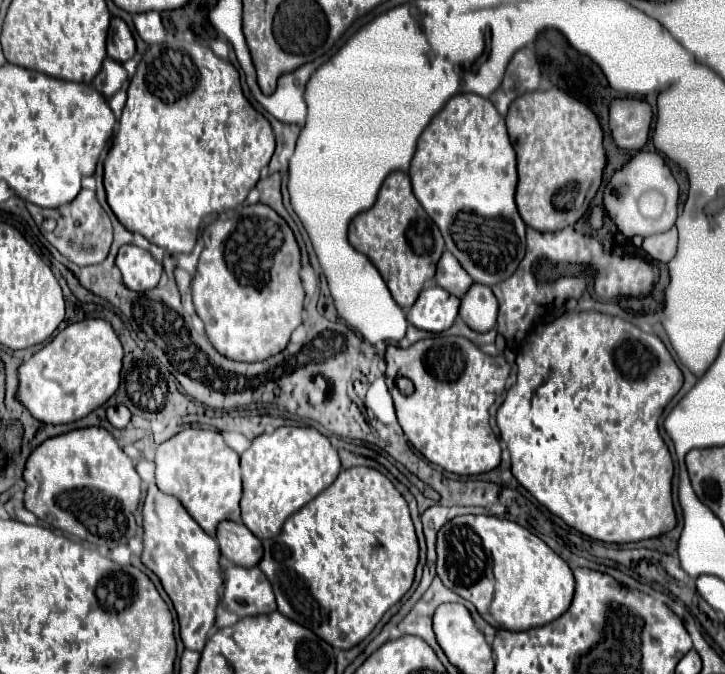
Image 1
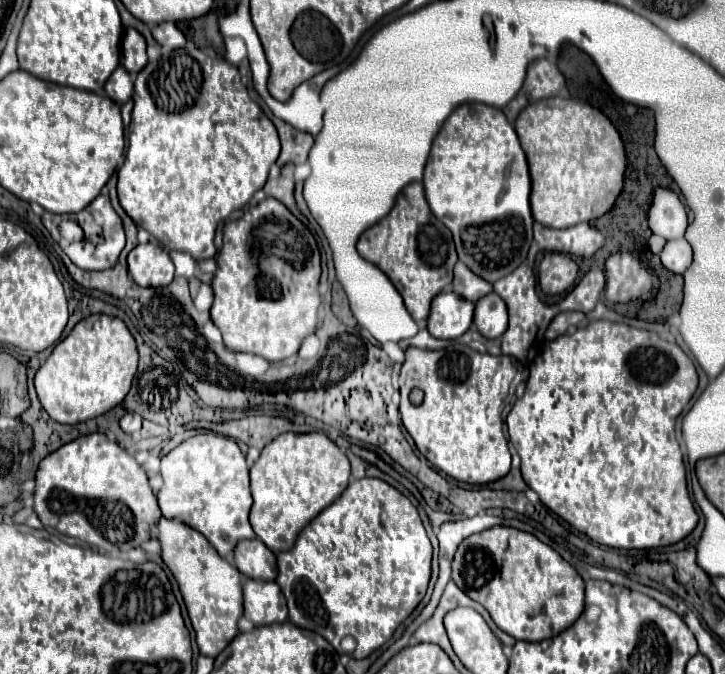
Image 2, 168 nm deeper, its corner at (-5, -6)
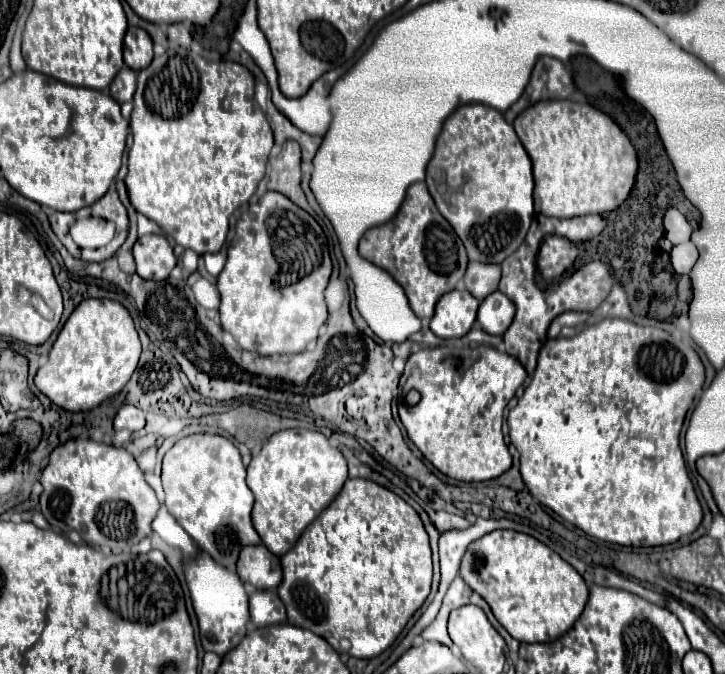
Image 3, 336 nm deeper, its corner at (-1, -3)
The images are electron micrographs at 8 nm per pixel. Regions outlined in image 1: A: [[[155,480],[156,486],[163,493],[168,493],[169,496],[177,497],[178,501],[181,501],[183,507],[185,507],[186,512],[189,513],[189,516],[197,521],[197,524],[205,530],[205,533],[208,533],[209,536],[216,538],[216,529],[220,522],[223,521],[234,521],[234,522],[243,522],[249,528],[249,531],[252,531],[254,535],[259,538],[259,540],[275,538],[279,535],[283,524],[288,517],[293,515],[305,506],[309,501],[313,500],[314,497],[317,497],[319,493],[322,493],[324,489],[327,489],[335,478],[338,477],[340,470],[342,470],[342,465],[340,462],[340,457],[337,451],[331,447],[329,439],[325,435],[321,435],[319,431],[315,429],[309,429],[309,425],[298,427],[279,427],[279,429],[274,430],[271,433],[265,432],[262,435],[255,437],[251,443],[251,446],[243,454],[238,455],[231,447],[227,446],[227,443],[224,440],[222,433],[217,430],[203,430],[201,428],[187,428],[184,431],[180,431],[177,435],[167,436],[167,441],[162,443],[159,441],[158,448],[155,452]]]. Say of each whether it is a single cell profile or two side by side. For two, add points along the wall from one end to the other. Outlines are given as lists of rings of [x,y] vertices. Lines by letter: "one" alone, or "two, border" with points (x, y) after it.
A: two, border (240, 455), (241, 497), (239, 516), (242, 521)

